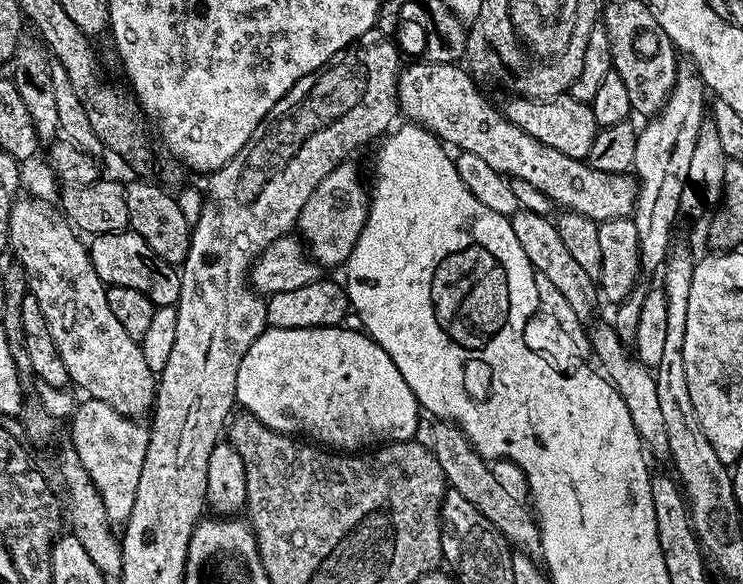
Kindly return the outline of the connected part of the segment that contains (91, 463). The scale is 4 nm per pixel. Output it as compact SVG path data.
M91 398L85 399L83 402L85 404L81 408L79 405L70 417L73 444L71 447L75 451L76 459L80 461L86 474L94 482L94 486L106 506L109 521L127 521L130 510L134 510L134 494L138 494L138 477L142 475L142 462L146 458L149 429L145 425L143 428L139 419L118 414L118 410L106 406L106 402L98 402Z

